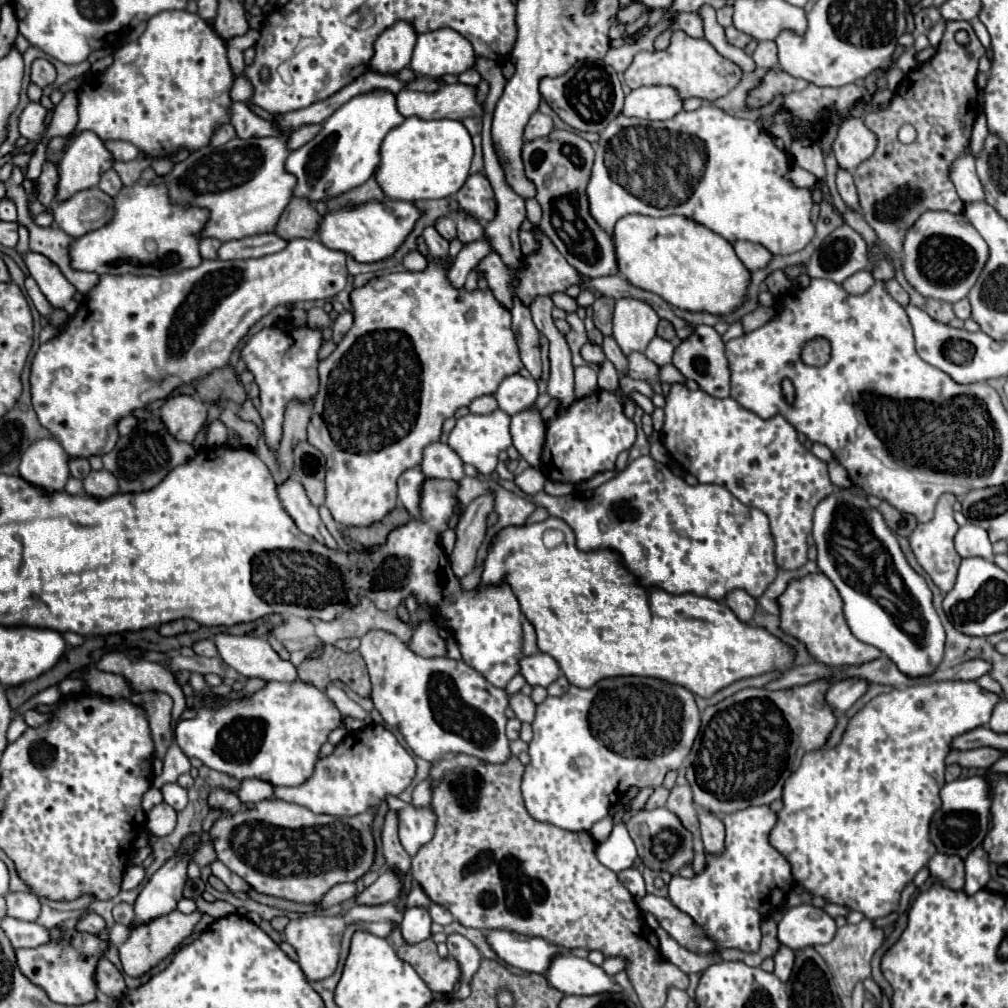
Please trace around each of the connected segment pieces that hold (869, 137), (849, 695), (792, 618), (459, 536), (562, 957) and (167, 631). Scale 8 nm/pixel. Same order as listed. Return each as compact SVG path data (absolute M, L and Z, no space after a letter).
M850 117L840 125L832 149L838 165L846 171L854 171L858 163L866 161L874 153L876 145L878 139L874 139L874 133L864 125L864 121Z
M846 677L836 681L828 689L826 701L836 713L842 713L842 711L848 711L866 693L866 689L868 689L868 681L860 677Z
M818 573L804 575L800 579L792 579L786 591L778 597L780 607L780 629L802 641L810 657L828 667L854 667L868 661L878 659L882 653L876 647L870 647L858 639L854 639L852 631L846 627L846 619L842 619L842 599L838 599L838 591L834 591L834 583Z
M484 495L474 499L458 519L456 525L456 545L454 551L448 555L452 571L456 577L464 577L472 573L476 565L478 547L486 535L486 517L492 511L492 497Z
M568 951L554 957L546 979L566 995L598 995L602 991L622 993L622 987L602 967L588 959L574 957Z
M180 619L160 625L160 633L162 633L162 635L180 635L180 633L184 633L184 631L186 631L186 627L184 627L184 621L180 621Z

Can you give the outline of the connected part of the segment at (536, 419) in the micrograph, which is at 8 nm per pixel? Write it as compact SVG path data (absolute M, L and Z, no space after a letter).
M532 405L512 415L510 433L520 457L526 459L532 467L540 469L540 453L544 445L544 423L540 411Z

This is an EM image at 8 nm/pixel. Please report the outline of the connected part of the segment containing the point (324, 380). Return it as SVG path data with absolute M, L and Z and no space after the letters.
M418 241L418 249L422 255L428 259L428 269L422 273L414 271L404 271L404 273L390 273L378 279L372 279L368 285L358 287L352 291L352 311L354 311L354 325L346 333L346 337L338 343L338 347L320 361L318 365L318 375L320 375L320 391L314 397L314 407L312 407L312 419L308 425L308 443L318 447L322 455L326 455L326 501L324 505L330 509L334 521L338 521L344 527L370 527L370 523L378 523L378 519L384 519L396 505L398 505L398 495L396 495L396 481L402 471L418 467L422 463L422 451L426 445L434 443L442 435L442 423L456 413L460 407L468 407L476 397L482 395L494 395L500 381L512 373L518 373L522 367L520 355L518 355L518 345L512 333L512 317L510 311L504 309L490 291L480 291L476 289L474 293L468 293L464 289L454 289L448 279L446 271L442 269L440 263L432 261L424 241Z

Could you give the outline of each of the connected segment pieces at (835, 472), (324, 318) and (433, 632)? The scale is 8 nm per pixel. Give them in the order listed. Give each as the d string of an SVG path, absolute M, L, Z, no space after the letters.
M832 459L830 463L828 463L828 471L830 471L830 481L838 487L838 489L842 489L842 487L850 487L852 483L850 483L850 479L848 479L848 475L846 475L846 469L836 461L836 459Z
M310 309L308 311L308 325L310 327L318 327L318 329L324 329L324 327L330 327L332 325L332 319L328 317L328 313L324 309Z
M422 621L416 627L408 647L422 657L446 657L448 655L446 641L438 635L438 627L434 621Z

